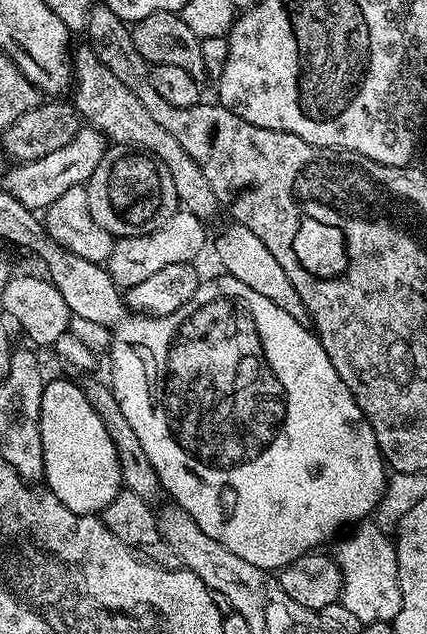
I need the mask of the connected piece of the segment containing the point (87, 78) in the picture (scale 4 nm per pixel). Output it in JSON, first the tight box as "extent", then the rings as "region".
{"extent":[71,44,219,220],"region":[[[81,44],[78,50],[76,47],[72,51],[71,61],[75,91],[77,90],[75,105],[82,119],[94,129],[100,130],[110,143],[135,146],[154,154],[163,164],[167,164],[167,172],[171,172],[171,180],[175,180],[175,192],[180,205],[202,220],[215,217],[217,210],[219,211],[219,203],[215,192],[211,192],[211,184],[207,184],[207,176],[203,176],[199,164],[195,164],[195,160],[191,160],[191,156],[183,152],[183,144],[179,144],[179,140],[175,140],[175,136],[171,136],[167,128],[161,127],[147,113],[139,96],[135,96],[135,92],[127,88],[127,84],[119,81],[87,44]]]}

